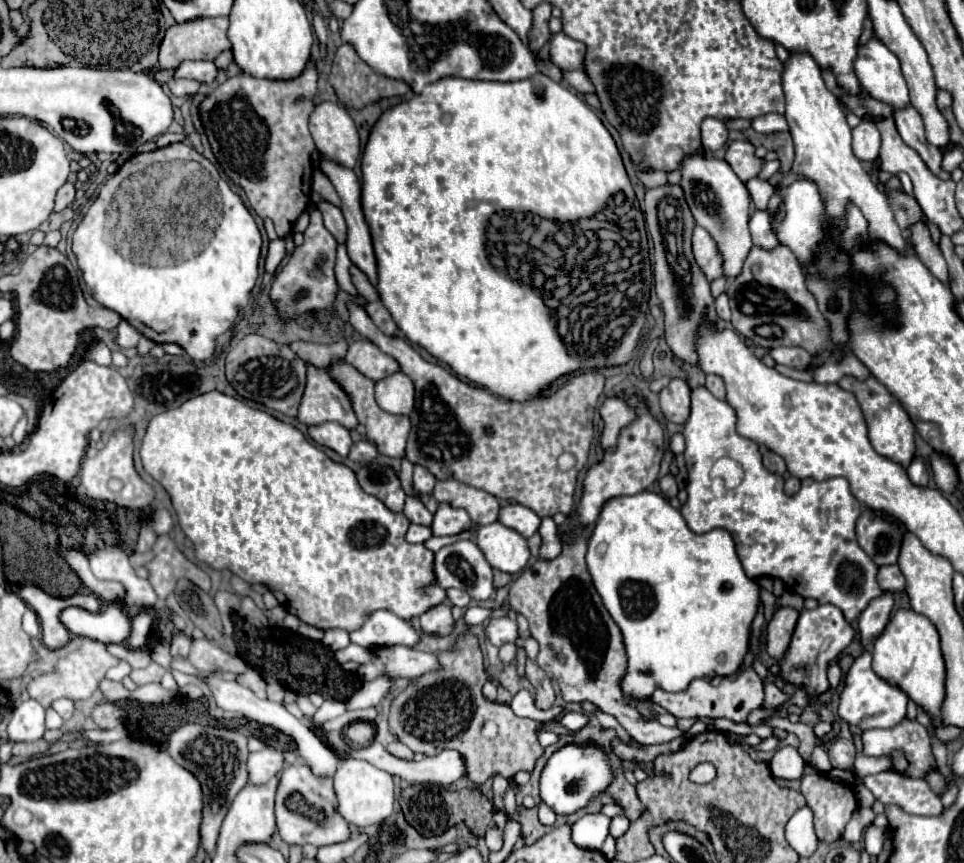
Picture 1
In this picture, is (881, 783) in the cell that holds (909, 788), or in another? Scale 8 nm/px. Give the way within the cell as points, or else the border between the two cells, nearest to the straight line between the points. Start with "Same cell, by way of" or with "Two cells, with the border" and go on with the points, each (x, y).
Same cell, by way of (896, 781)

